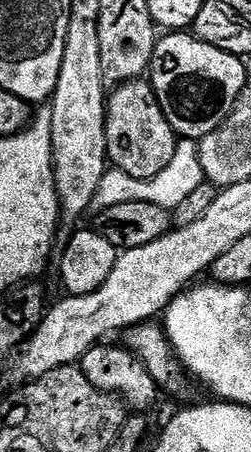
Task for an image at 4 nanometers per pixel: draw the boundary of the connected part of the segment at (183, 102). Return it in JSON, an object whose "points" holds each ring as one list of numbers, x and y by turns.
{"points":[[170,31,159,40,154,48,154,58,150,61,148,80,168,123,179,138,201,139,221,125,223,118,206,103,206,93,222,89,224,85,214,79,208,79,206,75,186,73,186,40,190,36,186,31]]}

